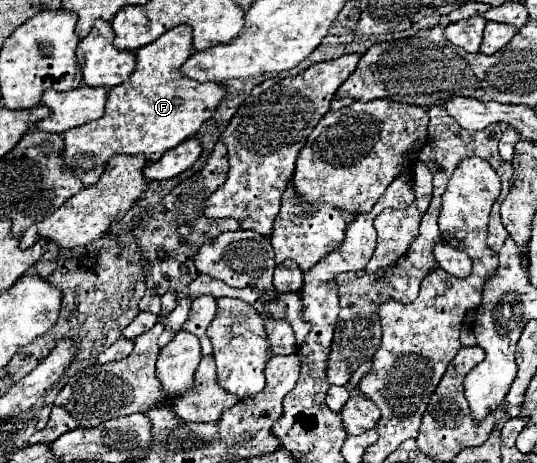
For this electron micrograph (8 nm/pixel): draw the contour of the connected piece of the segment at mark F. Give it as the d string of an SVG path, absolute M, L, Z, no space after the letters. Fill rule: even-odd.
M188 25L174 27L156 43L136 51L136 69L126 83L108 91L104 115L78 129L64 133L64 161L76 171L80 167L80 181L84 187L94 185L112 155L144 155L148 161L158 161L168 149L192 137L200 125L212 117L212 111L224 97L224 87L216 83L196 83L182 79L180 65L192 51L192 29ZM74 159L80 159L74 163ZM74 163L74 165L72 165Z

